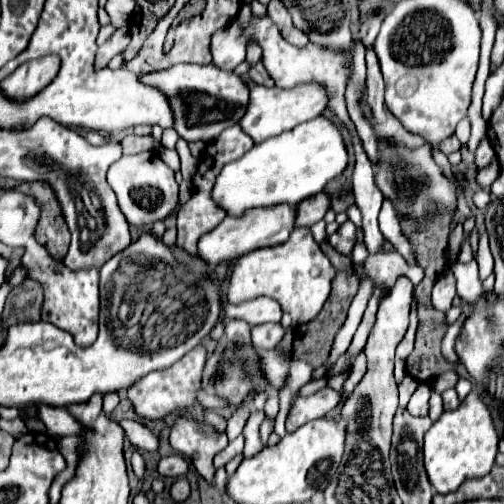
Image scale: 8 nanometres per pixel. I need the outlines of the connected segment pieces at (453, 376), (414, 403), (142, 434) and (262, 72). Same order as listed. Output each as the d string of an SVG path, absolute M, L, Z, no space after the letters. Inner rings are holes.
M455 369L440 374L435 378L435 384L433 390L436 392L443 393L445 390L449 388L454 388L459 380L459 375Z
M419 382L415 394L411 396L409 400L409 406L407 406L407 412L413 414L413 416L427 416L427 408L429 408L429 396L431 396L431 388L423 382Z
M121 420L121 428L125 430L125 436L131 440L131 444L135 444L137 448L155 452L159 448L159 438L143 424L135 422L135 420Z
M257 62L251 70L249 70L249 78L255 82L255 84L263 84L263 86L273 86L273 78L269 78L263 62Z

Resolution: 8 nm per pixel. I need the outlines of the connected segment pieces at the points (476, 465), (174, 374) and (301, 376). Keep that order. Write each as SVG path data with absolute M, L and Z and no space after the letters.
M473 390L469 392L457 410L443 412L437 422L425 434L425 470L433 488L439 494L455 492L467 478L479 478L491 472L495 464L499 436L491 418L489 408Z
M197 346L195 350L187 352L175 366L169 366L167 370L155 370L135 382L129 388L129 400L133 402L133 408L139 416L149 418L149 420L159 420L171 414L173 410L189 410L197 402L197 392L201 390L201 378L203 378L203 368L207 360L207 348Z
M291 360L291 370L289 370L289 382L287 386L279 392L279 400L281 400L281 410L275 418L275 432L283 438L287 434L285 432L285 418L289 414L289 402L293 398L293 394L311 380L313 374L313 367L309 366L307 362L299 360Z

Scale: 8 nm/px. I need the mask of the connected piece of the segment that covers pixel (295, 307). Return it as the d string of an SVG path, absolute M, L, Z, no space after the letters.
M295 228L287 242L271 248L259 248L251 254L243 254L233 266L227 298L231 304L241 304L259 296L267 296L279 302L283 312L291 314L293 328L311 322L323 308L331 292L331 282L337 270L331 268L329 258L319 250L309 228Z

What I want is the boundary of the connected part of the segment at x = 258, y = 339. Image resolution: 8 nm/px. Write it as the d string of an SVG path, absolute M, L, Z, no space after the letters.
M259 324L253 326L253 344L265 350L273 350L285 336L285 328L281 324Z

